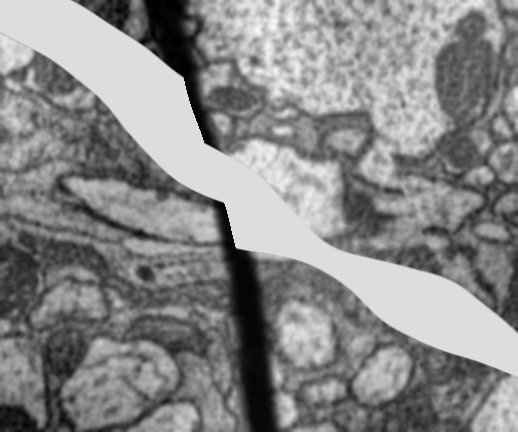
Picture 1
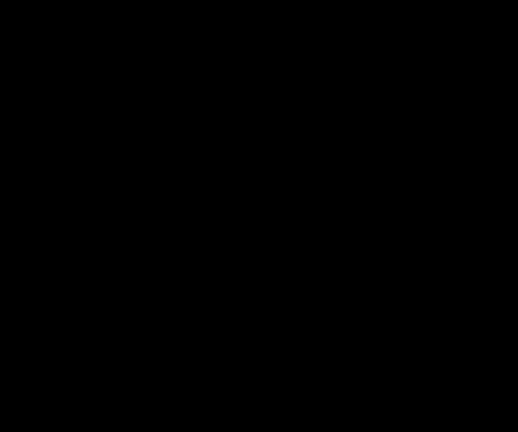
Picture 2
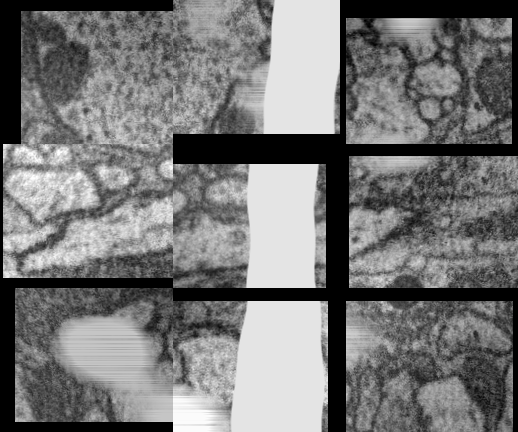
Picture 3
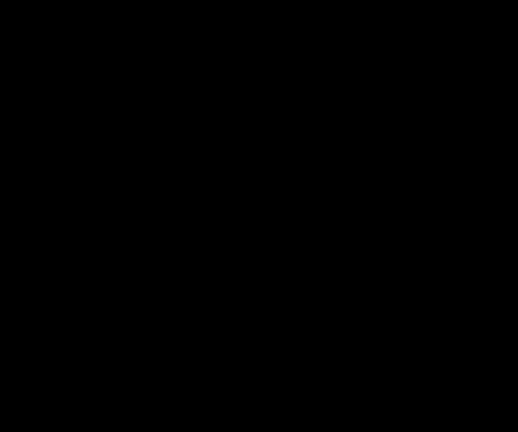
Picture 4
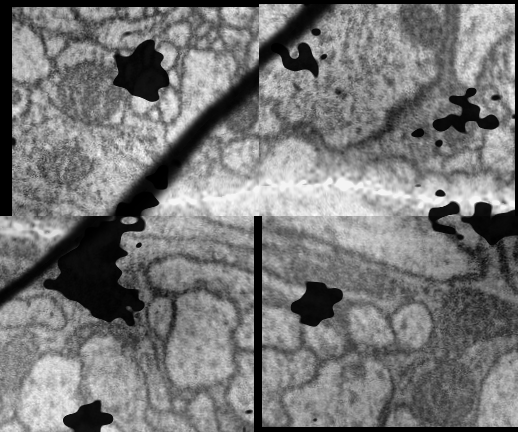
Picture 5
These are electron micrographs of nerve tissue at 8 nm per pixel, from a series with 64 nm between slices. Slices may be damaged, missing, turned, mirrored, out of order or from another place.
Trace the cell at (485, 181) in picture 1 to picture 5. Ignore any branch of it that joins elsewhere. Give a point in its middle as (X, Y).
(466, 161)

